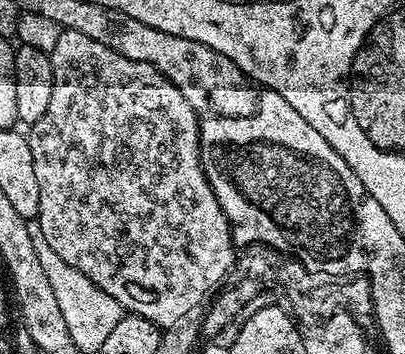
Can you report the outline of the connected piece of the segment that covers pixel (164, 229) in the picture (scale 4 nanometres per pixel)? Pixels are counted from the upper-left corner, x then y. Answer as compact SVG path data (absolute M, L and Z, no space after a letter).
M67 30L59 34L61 36L53 42L52 52L50 51L48 56L54 74L54 90L50 93L50 107L46 109L46 114L42 114L42 118L38 118L36 124L31 125L27 133L30 154L34 154L34 178L38 178L40 236L50 246L50 250L54 250L58 258L62 258L62 262L86 274L86 278L90 278L94 286L110 294L110 298L114 298L114 302L118 302L125 313L146 318L161 330L169 328L179 320L188 320L191 312L205 299L204 304L224 284L222 283L224 275L231 268L233 271L238 260L237 249L232 243L232 229L229 228L228 219L224 216L222 208L218 206L218 200L214 198L214 192L210 190L200 165L198 114L190 106L190 102L182 98L180 91L149 64L128 60L112 48L107 48L96 40L88 40L86 34Z

